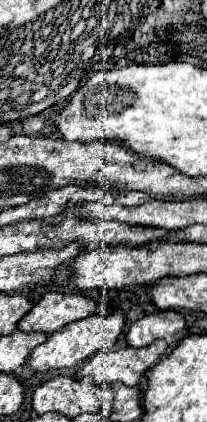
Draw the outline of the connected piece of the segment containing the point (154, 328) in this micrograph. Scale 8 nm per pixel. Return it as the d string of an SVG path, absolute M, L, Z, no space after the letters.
M158 311L152 315L146 315L130 325L126 331L126 343L130 347L146 347L154 339L166 339L174 333L182 331L186 327L186 321L176 311Z

